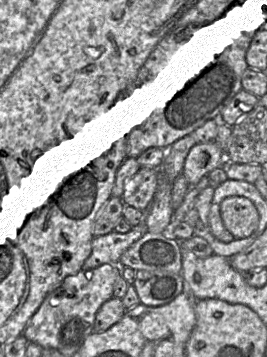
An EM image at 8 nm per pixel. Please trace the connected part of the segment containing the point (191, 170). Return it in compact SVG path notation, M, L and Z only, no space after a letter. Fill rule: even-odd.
M215 141L197 143L185 158L182 175L190 186L195 186L202 177L221 167L224 161L225 154Z

